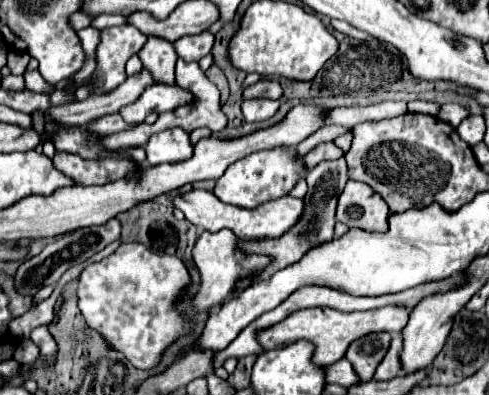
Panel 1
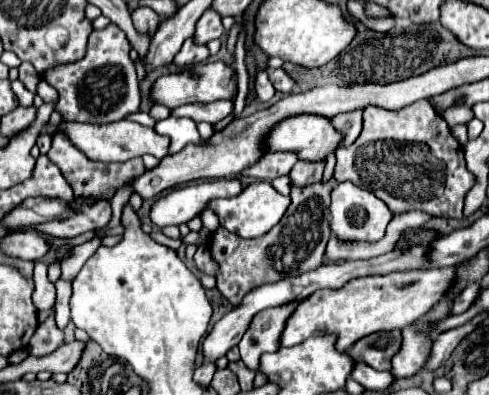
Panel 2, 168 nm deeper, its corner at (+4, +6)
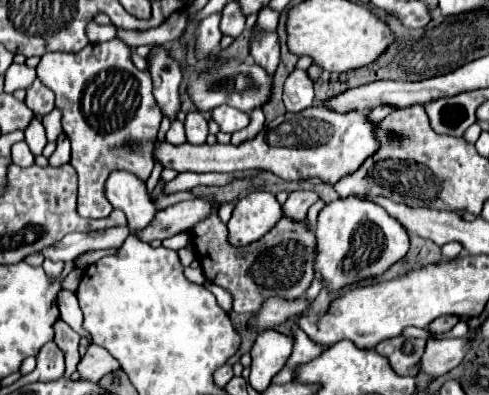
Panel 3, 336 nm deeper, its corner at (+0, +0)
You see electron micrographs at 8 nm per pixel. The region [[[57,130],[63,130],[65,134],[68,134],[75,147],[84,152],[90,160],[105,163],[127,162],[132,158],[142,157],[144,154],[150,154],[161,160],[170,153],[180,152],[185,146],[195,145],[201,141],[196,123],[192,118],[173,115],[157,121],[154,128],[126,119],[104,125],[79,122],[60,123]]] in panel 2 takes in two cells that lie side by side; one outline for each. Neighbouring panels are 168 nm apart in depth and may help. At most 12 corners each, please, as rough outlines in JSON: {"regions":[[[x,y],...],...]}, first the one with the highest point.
{"regions":[[[189,117],[157,121],[157,134],[169,137],[170,153],[201,141]],[[131,119],[58,124],[90,160],[170,154],[169,137]]]}

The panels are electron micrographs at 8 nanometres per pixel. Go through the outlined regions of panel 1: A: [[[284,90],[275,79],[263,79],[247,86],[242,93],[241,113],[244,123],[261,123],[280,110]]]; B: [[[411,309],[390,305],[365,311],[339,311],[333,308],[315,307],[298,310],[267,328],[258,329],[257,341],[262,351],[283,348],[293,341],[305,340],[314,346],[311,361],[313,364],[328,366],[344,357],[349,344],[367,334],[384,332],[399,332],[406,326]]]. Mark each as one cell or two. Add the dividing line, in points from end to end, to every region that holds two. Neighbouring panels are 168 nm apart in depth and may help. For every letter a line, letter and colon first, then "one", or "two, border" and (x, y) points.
A: two, border (280, 100), (278, 98), (254, 98), (242, 101)
B: one

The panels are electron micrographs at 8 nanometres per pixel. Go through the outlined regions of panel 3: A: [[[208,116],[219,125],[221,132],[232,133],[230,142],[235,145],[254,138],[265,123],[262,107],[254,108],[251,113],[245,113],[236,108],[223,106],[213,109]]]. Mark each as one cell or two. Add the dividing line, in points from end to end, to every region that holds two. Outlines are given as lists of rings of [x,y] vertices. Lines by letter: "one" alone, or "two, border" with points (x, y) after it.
A: two, border (248, 113), (248, 122), (242, 128), (231, 132)

